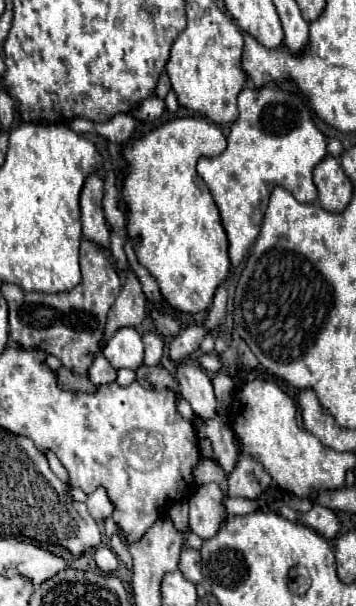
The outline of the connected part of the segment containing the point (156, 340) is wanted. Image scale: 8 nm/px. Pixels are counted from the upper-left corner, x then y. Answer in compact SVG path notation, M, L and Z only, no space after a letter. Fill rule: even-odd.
M144 333L142 341L144 341L144 349L146 349L144 351L144 365L148 365L148 367L158 365L162 359L162 353L164 353L162 337L158 333Z

